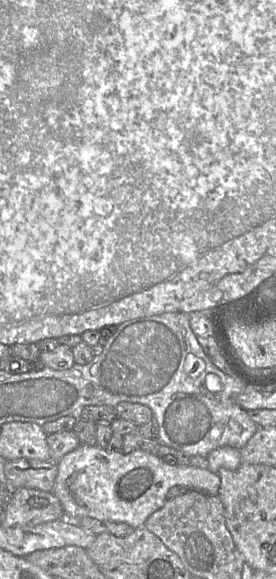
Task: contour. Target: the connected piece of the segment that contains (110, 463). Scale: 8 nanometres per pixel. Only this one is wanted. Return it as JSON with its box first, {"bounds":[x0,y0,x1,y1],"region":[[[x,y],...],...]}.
{"bounds":[52,444,220,529],"region":[[[80,444],[58,461],[52,493],[59,499],[65,517],[69,520],[92,517],[126,523],[135,529],[142,527],[146,519],[164,505],[171,487],[184,486],[188,490],[218,495],[220,484],[220,476],[208,468],[190,464],[170,465],[142,450],[124,454],[107,452],[97,444]]]}

